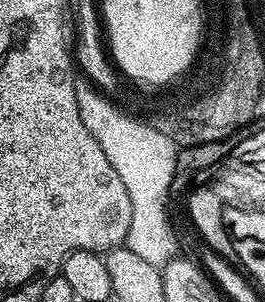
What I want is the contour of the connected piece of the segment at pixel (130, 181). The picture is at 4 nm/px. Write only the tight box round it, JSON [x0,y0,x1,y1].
[75,81,177,268]

